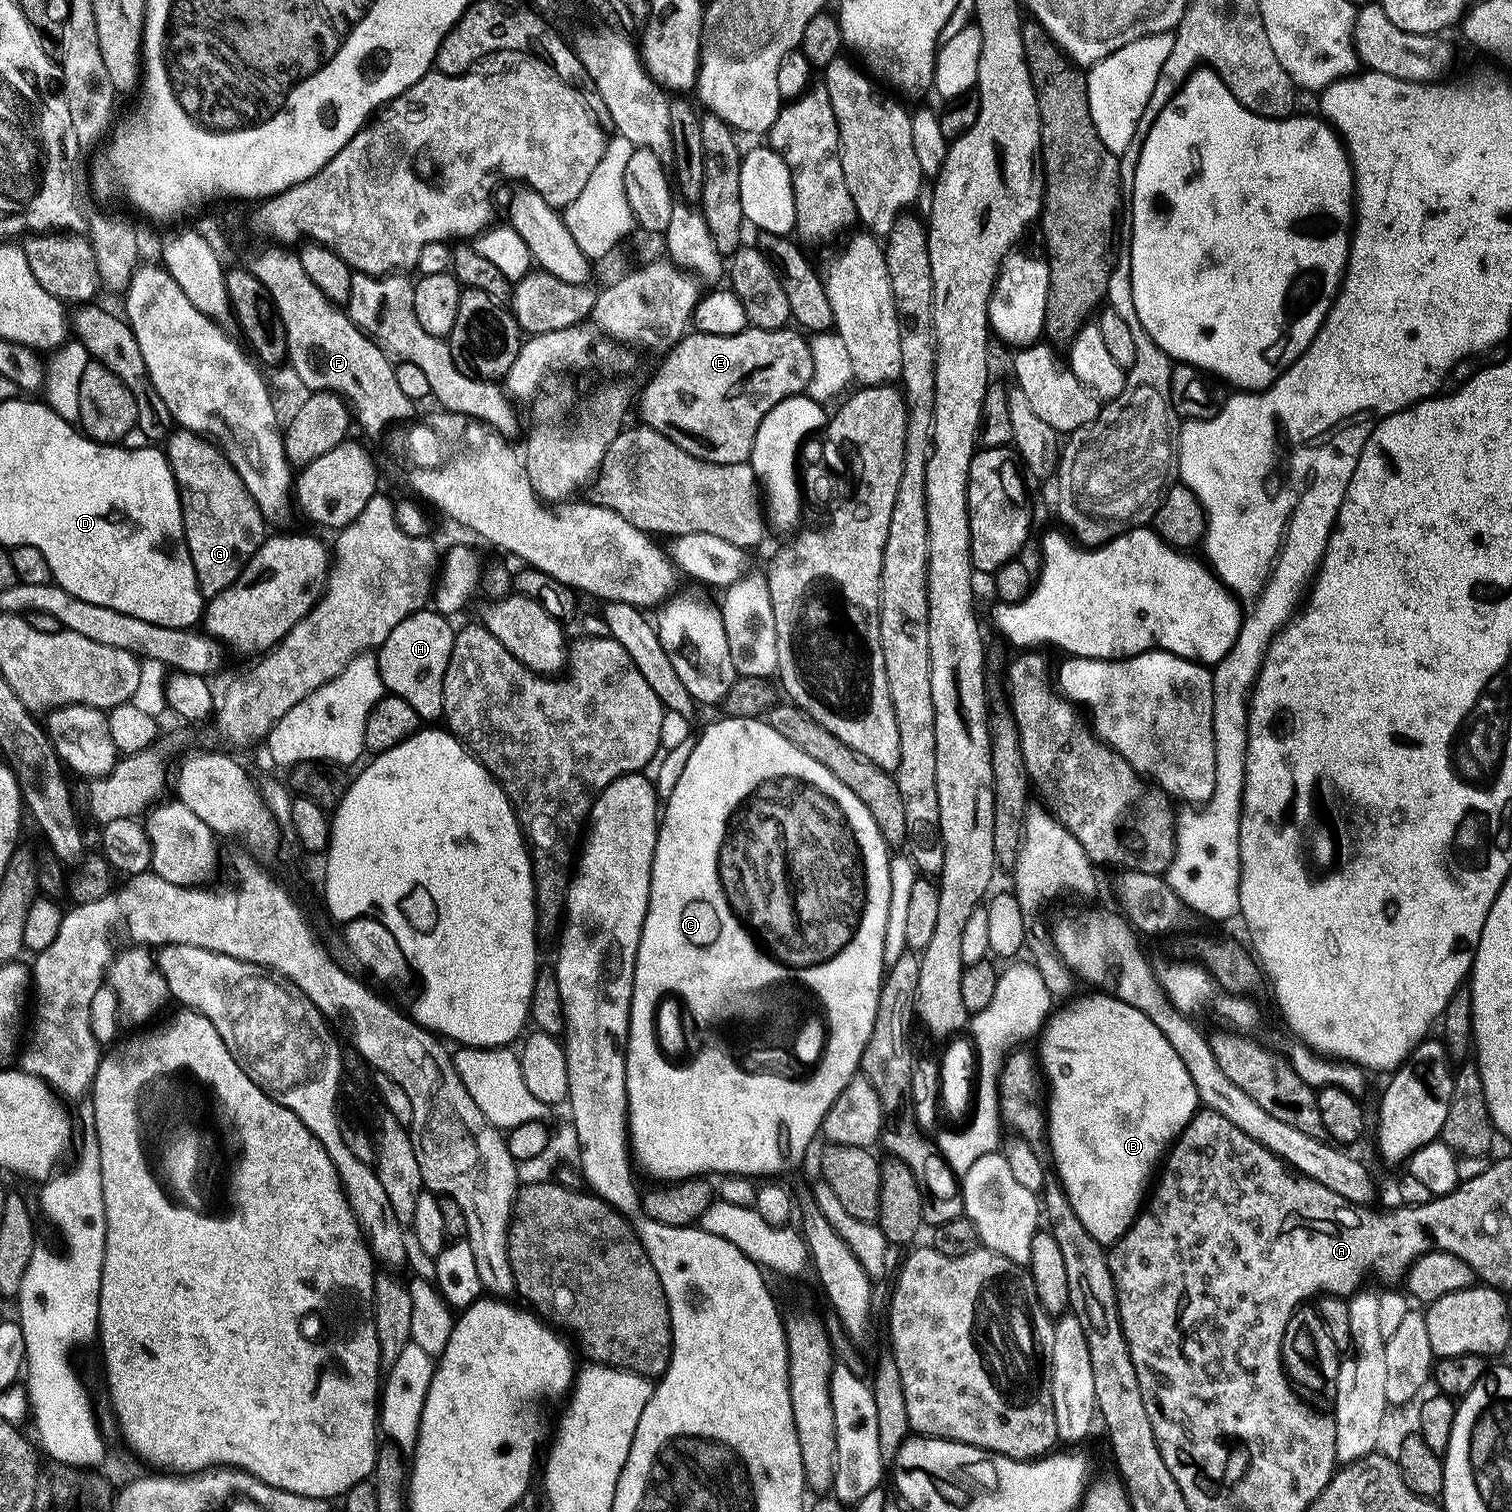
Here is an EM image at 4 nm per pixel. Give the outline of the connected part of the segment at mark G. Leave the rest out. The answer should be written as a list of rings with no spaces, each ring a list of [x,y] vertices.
[[[185,430],[173,431],[166,441],[166,455],[180,491],[180,501],[184,511],[184,533],[190,558],[194,562],[194,570],[198,574],[198,586],[205,598],[217,596],[230,590],[230,586],[238,582],[245,566],[263,546],[266,539],[264,518],[250,491],[243,484],[242,478],[235,472],[234,466],[211,439]]]

